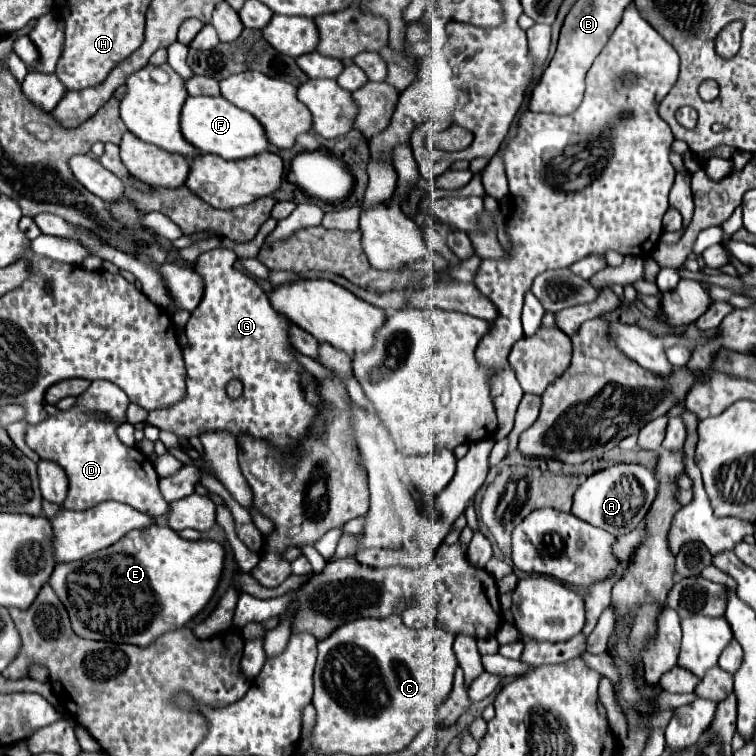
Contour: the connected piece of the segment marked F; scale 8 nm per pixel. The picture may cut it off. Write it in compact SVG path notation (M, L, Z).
M188 97L182 107L182 135L202 153L214 153L224 159L248 159L270 149L268 137L258 119L238 109L224 97Z

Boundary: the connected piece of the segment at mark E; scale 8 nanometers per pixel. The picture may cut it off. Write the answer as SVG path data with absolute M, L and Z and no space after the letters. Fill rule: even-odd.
M152 525L142 531L130 531L112 547L96 551L96 555L88 555L88 559L78 559L76 563L60 563L48 583L68 609L72 629L80 637L148 647L162 633L186 627L186 623L210 603L224 571L224 557L226 551L218 541L186 541L170 527Z

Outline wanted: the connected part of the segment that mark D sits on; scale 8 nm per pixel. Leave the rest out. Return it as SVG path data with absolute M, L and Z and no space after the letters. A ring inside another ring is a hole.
M92 381L92 385L78 396L76 407L26 429L26 443L40 455L40 459L56 461L64 467L70 479L68 497L62 507L84 511L102 501L114 499L154 517L166 513L168 503L164 503L164 497L160 495L154 463L150 463L140 449L124 445L114 433L114 421L124 421L126 407L128 397L122 395L120 387L108 381ZM98 412L108 413L112 421L100 421L96 415Z

